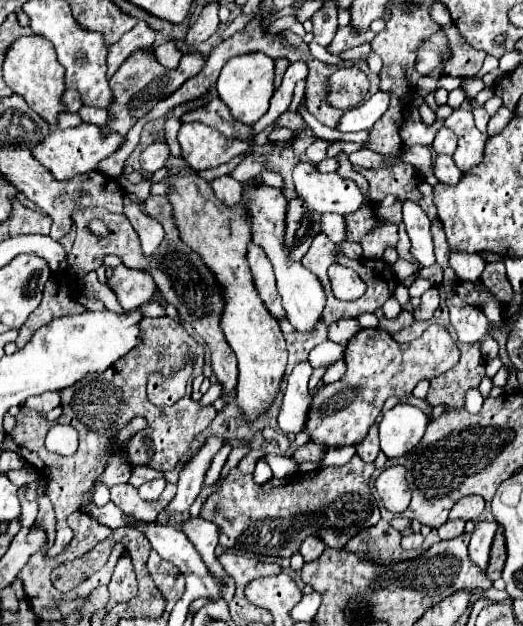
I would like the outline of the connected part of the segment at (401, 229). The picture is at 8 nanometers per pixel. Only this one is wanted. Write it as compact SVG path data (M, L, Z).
M403 222L398 226L398 233L399 233L399 241L395 247L398 256L401 259L411 261L411 263L415 263L415 265L417 265L417 271L415 272L415 274L417 274L421 268L417 260L410 253L411 243L407 235L407 231L405 231L405 225Z

